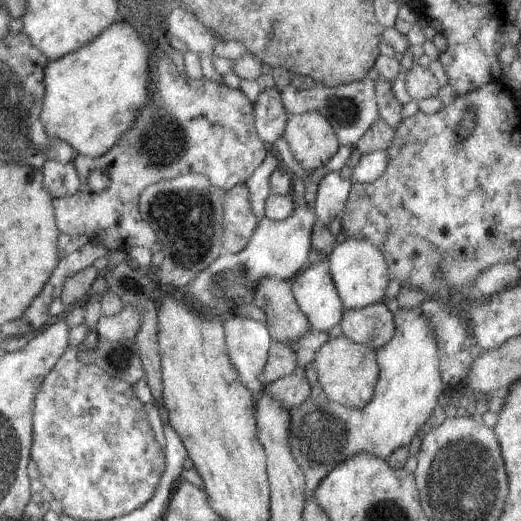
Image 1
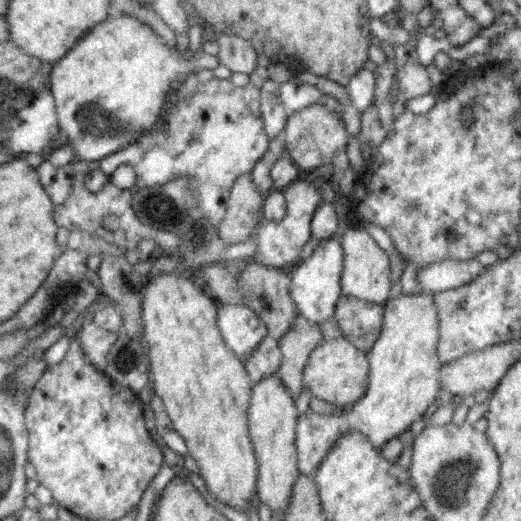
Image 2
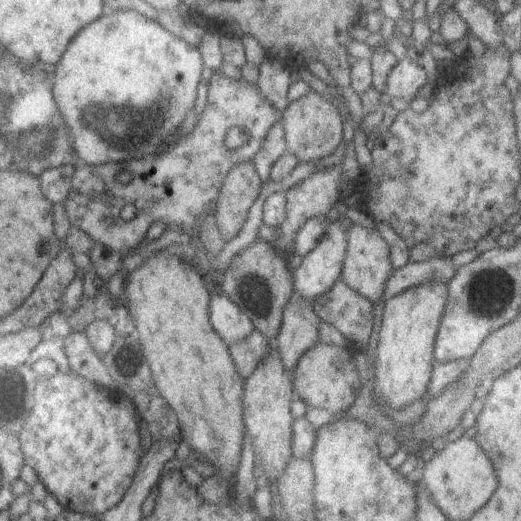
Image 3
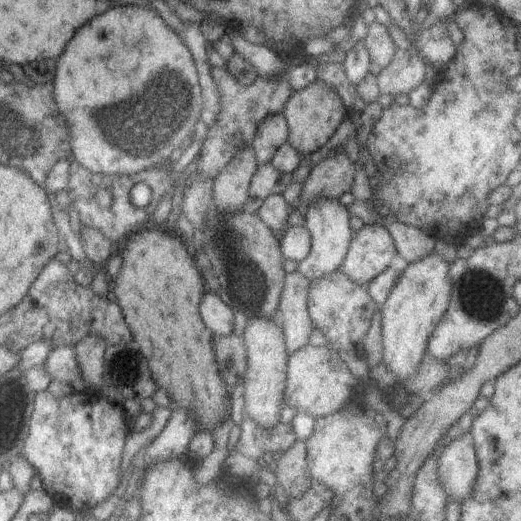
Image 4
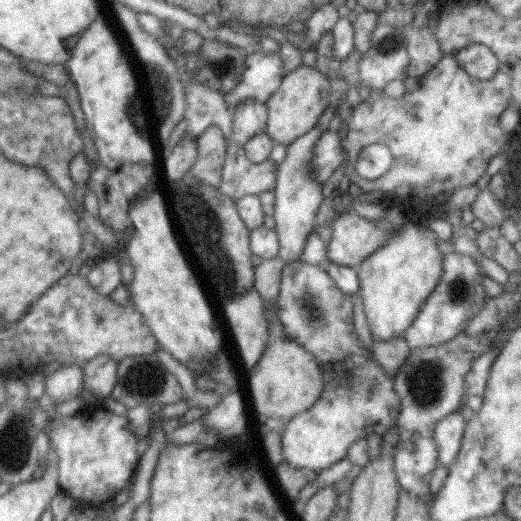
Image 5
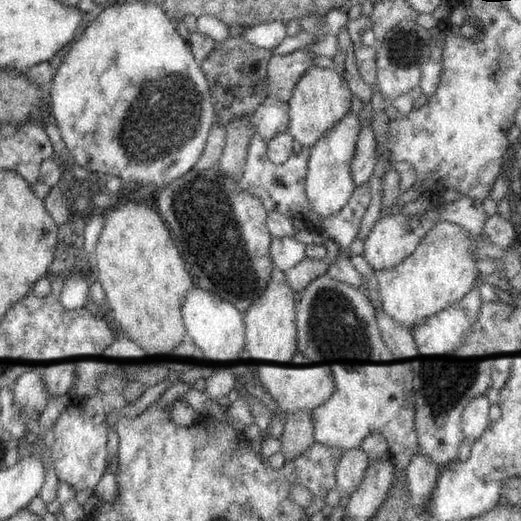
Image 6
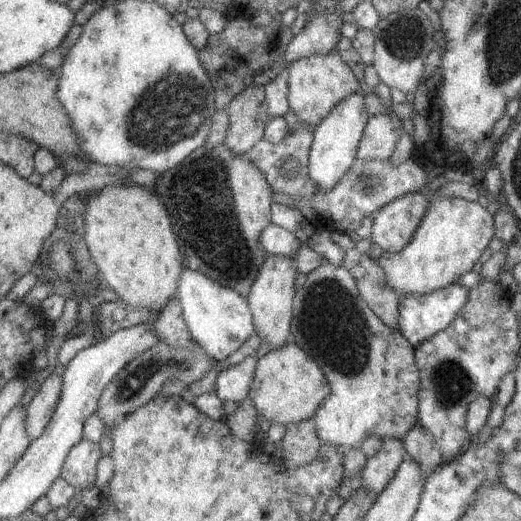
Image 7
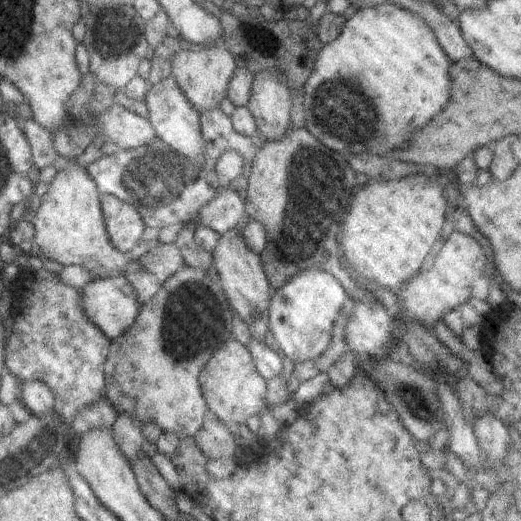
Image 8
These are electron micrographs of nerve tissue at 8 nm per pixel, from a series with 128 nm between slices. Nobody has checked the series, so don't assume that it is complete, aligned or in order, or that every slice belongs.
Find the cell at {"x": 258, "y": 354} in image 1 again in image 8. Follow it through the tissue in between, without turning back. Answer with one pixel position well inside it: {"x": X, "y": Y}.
{"x": 300, "y": 315}

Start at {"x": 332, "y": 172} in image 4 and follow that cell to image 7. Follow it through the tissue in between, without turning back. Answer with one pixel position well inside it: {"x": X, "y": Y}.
{"x": 383, "y": 133}

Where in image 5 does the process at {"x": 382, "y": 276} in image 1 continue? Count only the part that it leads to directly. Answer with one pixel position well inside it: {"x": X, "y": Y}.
{"x": 354, "y": 238}

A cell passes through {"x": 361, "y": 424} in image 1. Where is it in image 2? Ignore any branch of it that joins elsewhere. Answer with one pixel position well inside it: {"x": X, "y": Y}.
{"x": 405, "y": 367}

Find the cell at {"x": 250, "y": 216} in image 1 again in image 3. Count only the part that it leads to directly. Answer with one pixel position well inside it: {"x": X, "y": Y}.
{"x": 242, "y": 184}

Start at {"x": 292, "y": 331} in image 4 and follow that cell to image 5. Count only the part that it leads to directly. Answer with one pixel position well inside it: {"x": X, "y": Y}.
{"x": 268, "y": 274}

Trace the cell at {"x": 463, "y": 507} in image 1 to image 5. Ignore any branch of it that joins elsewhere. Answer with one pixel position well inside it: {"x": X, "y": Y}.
{"x": 450, "y": 431}

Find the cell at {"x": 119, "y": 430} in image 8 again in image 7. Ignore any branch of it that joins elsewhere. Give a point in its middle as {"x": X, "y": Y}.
{"x": 380, "y": 469}

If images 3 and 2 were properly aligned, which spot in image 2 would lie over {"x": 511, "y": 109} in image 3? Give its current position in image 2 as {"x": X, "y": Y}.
{"x": 511, "y": 109}

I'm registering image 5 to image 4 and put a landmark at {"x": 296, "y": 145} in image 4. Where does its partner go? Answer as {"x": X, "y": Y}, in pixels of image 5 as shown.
{"x": 274, "y": 142}

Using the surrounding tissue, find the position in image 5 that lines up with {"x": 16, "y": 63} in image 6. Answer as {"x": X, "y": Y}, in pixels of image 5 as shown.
{"x": 44, "y": 59}

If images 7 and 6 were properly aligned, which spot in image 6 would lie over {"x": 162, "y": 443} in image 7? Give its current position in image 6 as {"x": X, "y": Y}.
{"x": 161, "y": 431}

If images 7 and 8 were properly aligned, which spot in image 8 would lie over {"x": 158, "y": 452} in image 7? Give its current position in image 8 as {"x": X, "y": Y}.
{"x": 362, "y": 452}

